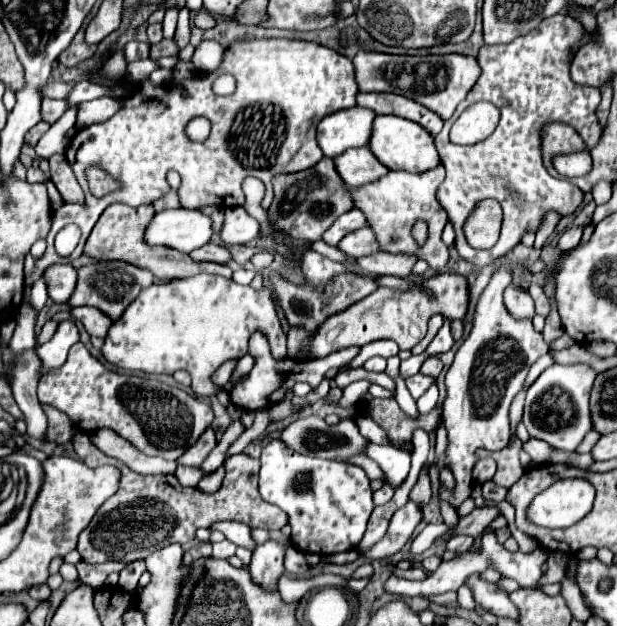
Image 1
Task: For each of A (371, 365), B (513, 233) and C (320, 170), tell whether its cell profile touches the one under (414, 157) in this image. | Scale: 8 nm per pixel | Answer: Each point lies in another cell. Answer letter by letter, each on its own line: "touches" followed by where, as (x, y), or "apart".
A: apart
B: touches (436, 149)
C: apart

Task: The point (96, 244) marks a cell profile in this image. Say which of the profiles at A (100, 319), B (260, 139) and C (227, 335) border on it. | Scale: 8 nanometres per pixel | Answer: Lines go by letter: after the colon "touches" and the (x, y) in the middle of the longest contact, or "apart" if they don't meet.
A: apart
B: touches (104, 210)
C: touches (194, 275)

